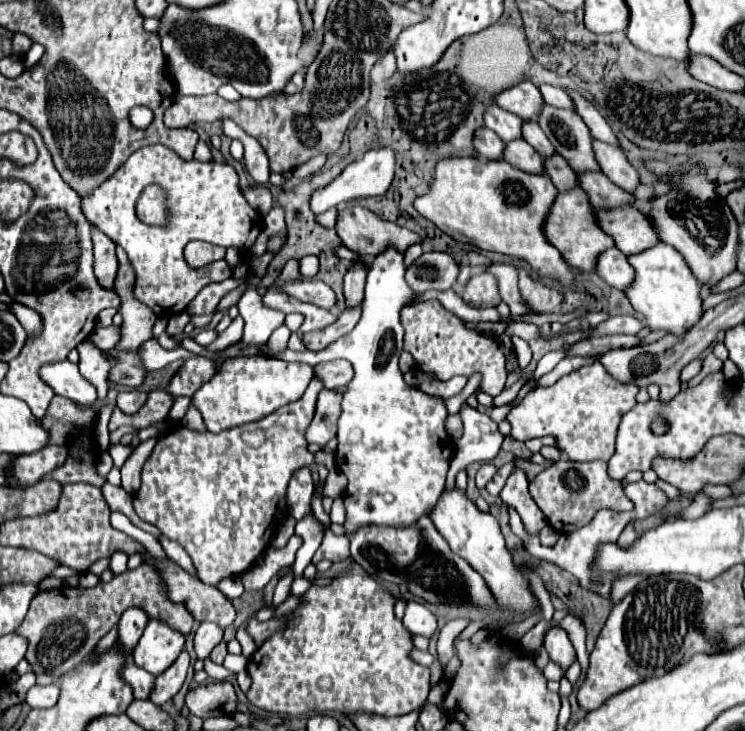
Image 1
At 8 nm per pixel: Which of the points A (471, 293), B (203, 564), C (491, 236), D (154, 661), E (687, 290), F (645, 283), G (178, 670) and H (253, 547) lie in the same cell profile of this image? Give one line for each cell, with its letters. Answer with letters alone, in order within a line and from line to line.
A
B H
C
D
E F
G

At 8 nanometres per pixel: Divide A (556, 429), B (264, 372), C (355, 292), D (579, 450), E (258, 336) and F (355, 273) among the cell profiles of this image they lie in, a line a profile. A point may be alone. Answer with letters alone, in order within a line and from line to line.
A D
B
C F
E

